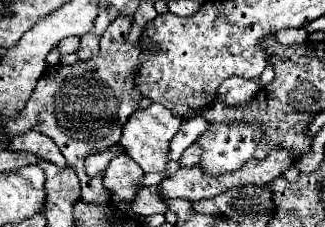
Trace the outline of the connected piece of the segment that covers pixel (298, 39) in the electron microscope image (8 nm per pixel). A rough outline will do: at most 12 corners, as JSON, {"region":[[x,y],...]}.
{"region":[[303,28],[277,32],[276,40],[285,46],[307,43]]}

